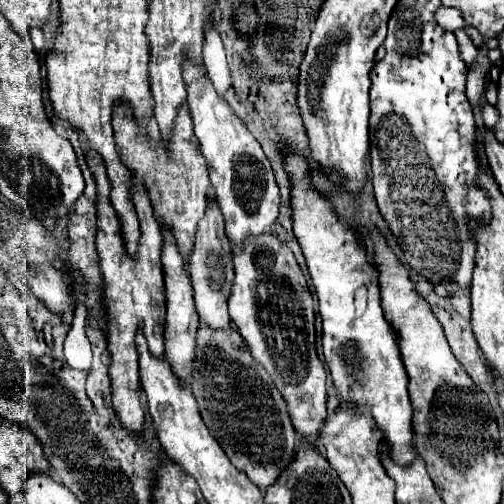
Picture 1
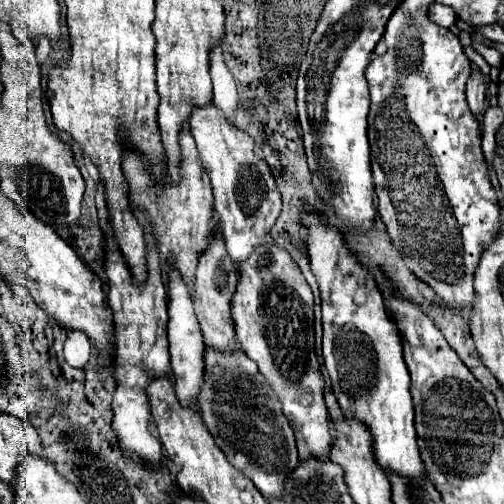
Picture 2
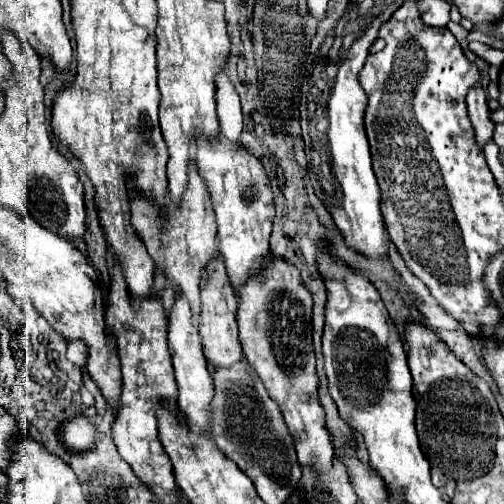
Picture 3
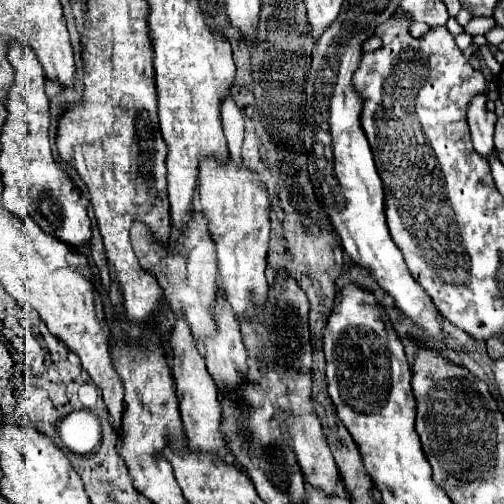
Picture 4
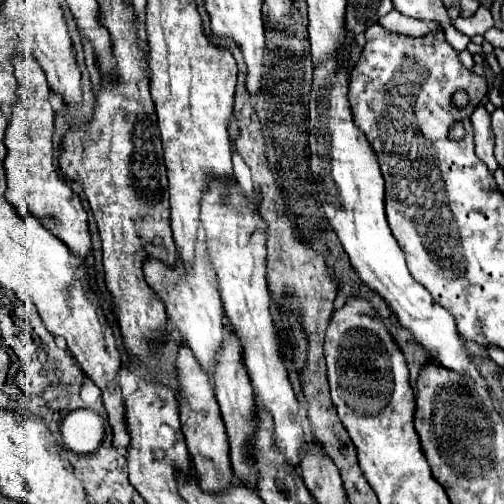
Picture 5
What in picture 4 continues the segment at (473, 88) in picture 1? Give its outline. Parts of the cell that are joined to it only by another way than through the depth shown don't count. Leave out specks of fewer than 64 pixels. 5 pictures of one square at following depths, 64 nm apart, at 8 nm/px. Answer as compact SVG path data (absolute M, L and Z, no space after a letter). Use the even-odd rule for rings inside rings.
M484 94L476 96L468 108L468 126L472 132L474 148L484 158L490 158L494 150L494 142L492 142L494 124L496 124L496 114L486 108L486 96Z

